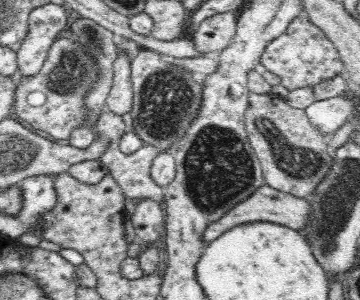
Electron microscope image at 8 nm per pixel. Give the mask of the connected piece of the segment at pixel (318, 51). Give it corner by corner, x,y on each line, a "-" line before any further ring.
296,17
284,34
270,42
261,56
262,69
276,74
285,92
330,81
342,72
343,60
327,34
306,17

